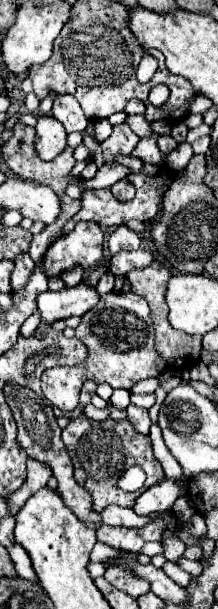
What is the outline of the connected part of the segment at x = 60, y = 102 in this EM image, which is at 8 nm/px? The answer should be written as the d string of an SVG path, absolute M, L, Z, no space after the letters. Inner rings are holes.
M62 94L54 100L52 116L58 118L66 126L66 132L84 132L88 122L90 122L84 116L78 100L74 96L68 96L68 94Z

